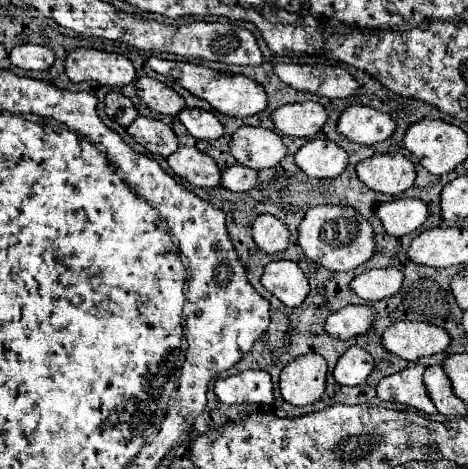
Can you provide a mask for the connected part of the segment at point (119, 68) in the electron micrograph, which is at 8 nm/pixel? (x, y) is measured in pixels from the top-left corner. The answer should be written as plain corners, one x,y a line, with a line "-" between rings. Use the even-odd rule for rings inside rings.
77,48
65,60
65,72
71,82
95,80
103,86
125,86
135,80
133,62
121,54
93,48

